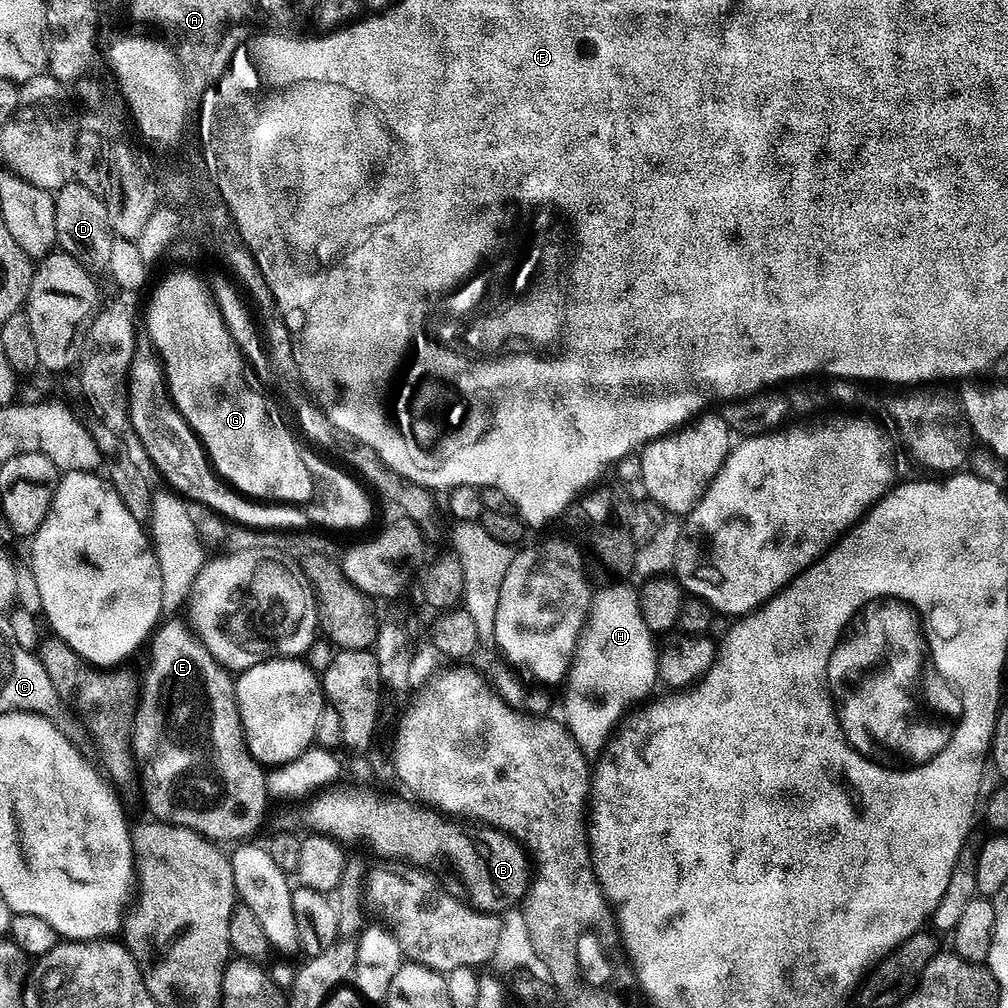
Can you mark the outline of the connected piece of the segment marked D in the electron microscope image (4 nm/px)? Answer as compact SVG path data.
M75 180L66 183L59 189L55 193L54 199L56 241L61 251L70 253L79 264L89 271L105 271L115 240L109 224L105 199Z

